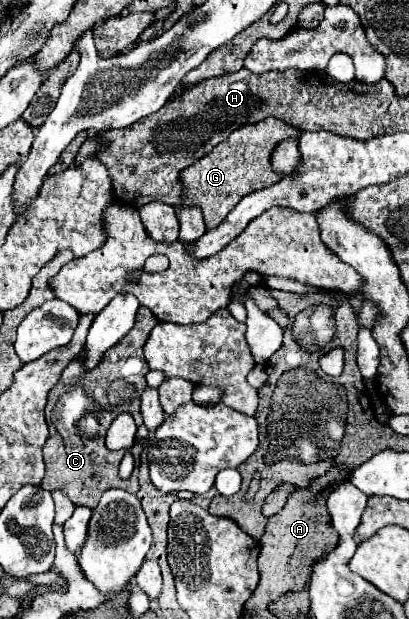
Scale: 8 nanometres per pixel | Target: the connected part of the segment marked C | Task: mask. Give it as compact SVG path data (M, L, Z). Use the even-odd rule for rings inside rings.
M140 306L134 328L104 354L102 362L90 370L82 370L82 360L74 360L62 372L62 378L48 394L46 404L46 420L50 428L50 438L46 440L42 454L46 464L46 474L42 480L44 490L62 490L74 502L74 506L96 508L102 492L110 488L122 488L126 492L138 492L138 474L132 474L128 480L118 478L118 466L126 454L126 450L110 452L104 446L106 430L112 420L124 412L132 414L138 426L136 438L146 440L148 428L140 416L140 394L146 388L148 362L144 358L144 344L150 336L150 330L158 324L154 314Z

